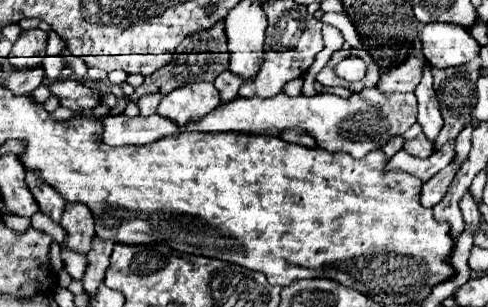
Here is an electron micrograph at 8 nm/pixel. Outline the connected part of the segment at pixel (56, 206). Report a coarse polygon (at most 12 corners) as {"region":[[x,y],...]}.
{"region":[[26,173],[32,191],[40,211],[60,221],[66,201],[56,189]]}

